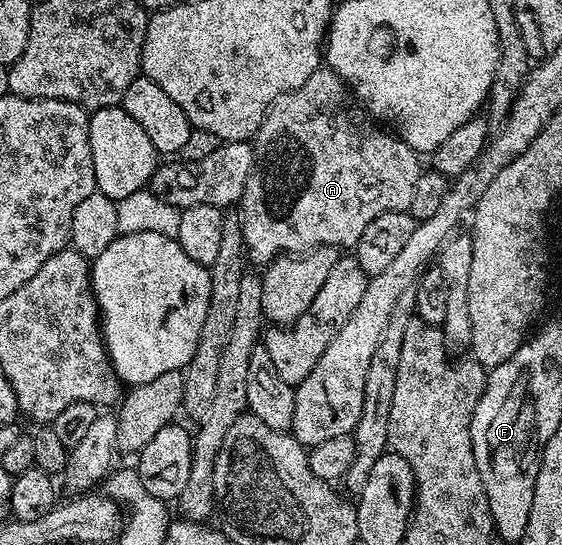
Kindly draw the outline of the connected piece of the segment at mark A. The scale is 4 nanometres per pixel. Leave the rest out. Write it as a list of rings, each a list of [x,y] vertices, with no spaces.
[[[319,67],[308,79],[308,83],[296,87],[296,91],[288,91],[284,95],[280,95],[280,99],[273,101],[266,117],[262,120],[262,126],[258,128],[258,132],[252,138],[252,144],[254,147],[254,170],[248,179],[240,202],[240,210],[242,209],[240,220],[249,260],[253,264],[255,261],[259,267],[269,265],[275,257],[309,253],[311,249],[318,249],[322,245],[357,246],[360,235],[364,235],[364,227],[368,227],[368,223],[372,223],[372,219],[385,213],[400,213],[409,210],[412,203],[412,191],[416,191],[418,176],[424,172],[423,166],[418,166],[419,154],[415,153],[412,147],[408,147],[408,143],[404,143],[393,132],[375,124],[370,114],[358,104],[354,94],[346,88],[340,75],[336,75],[328,67]]]

